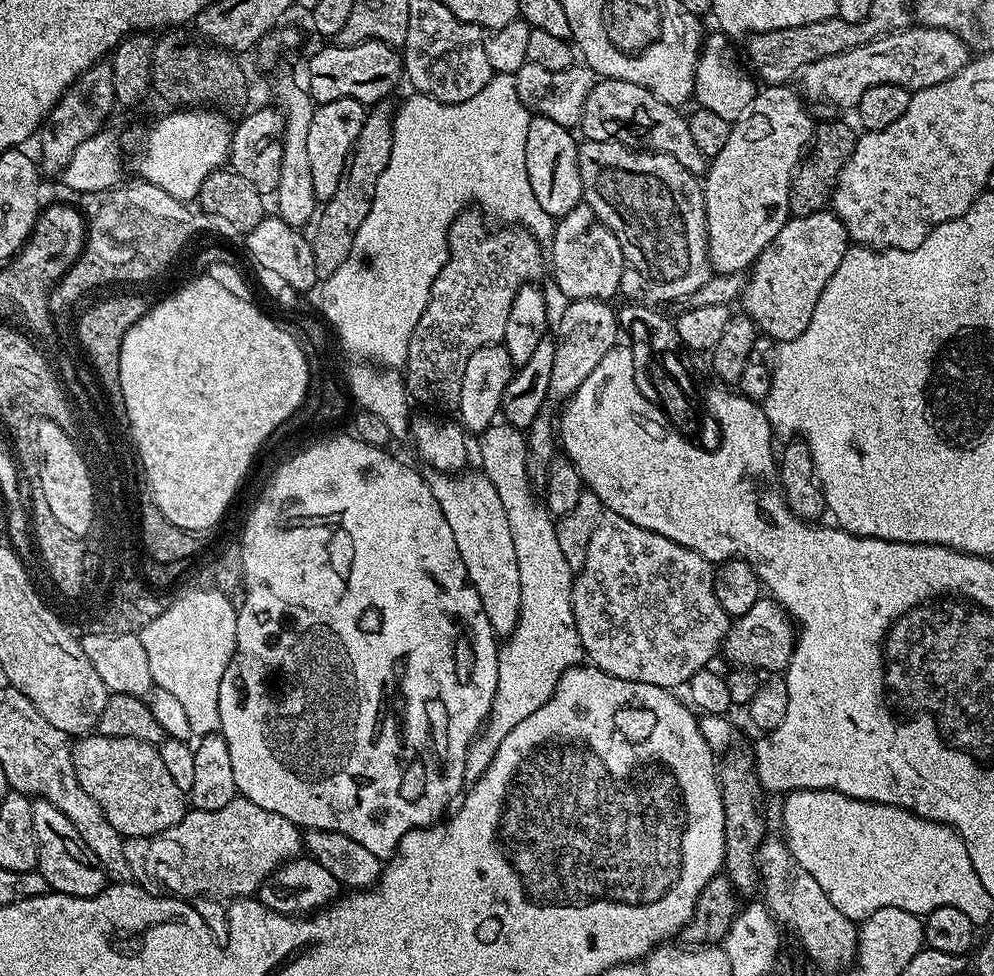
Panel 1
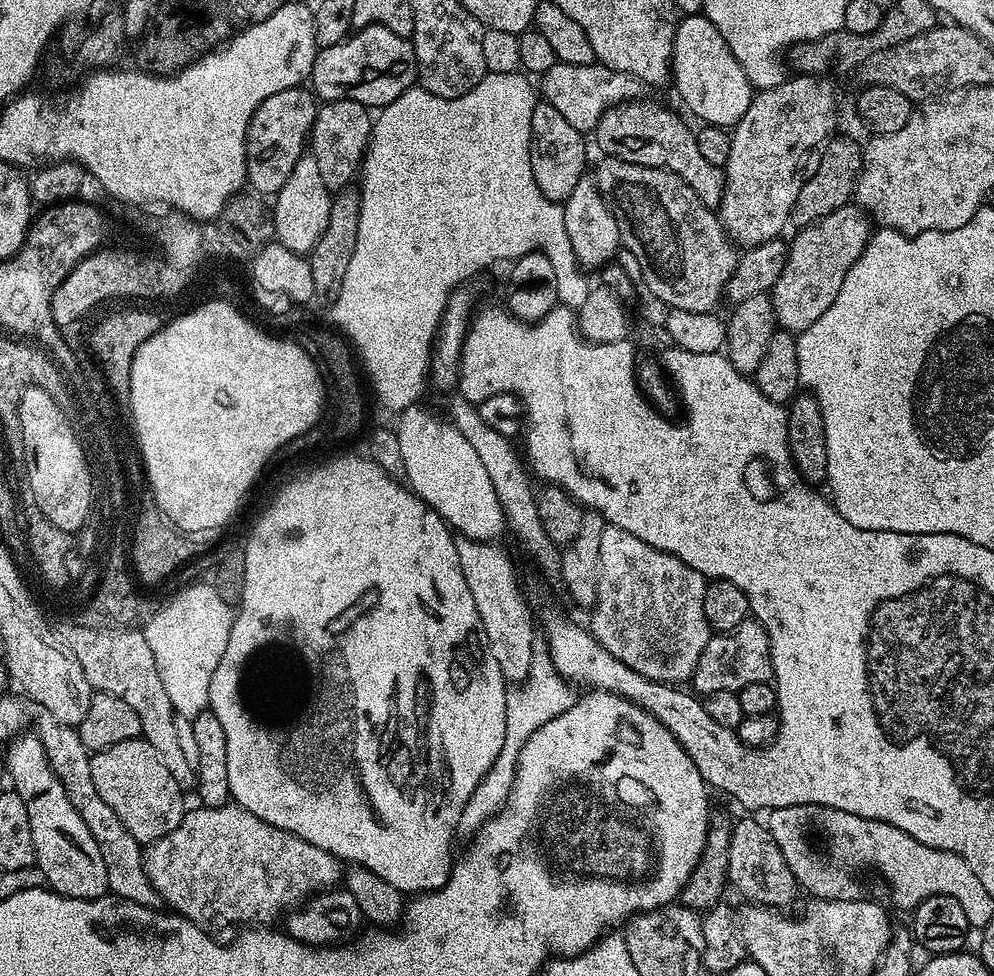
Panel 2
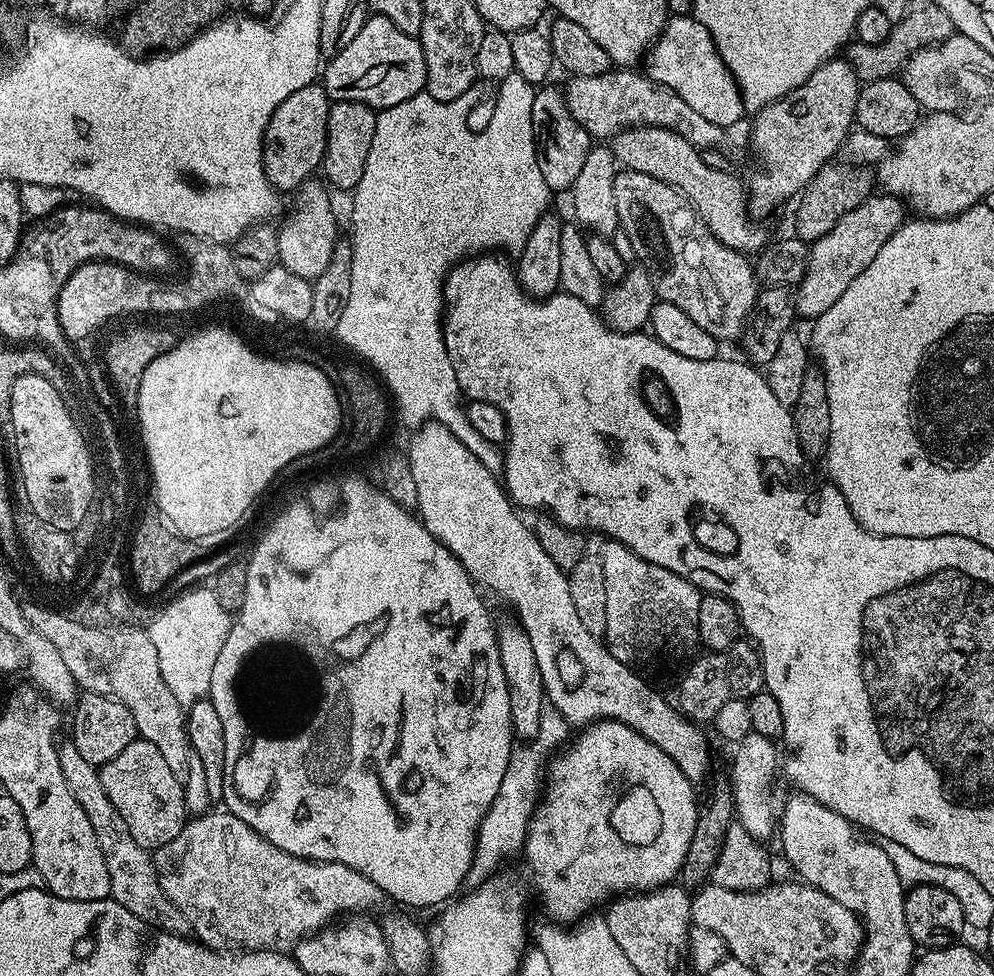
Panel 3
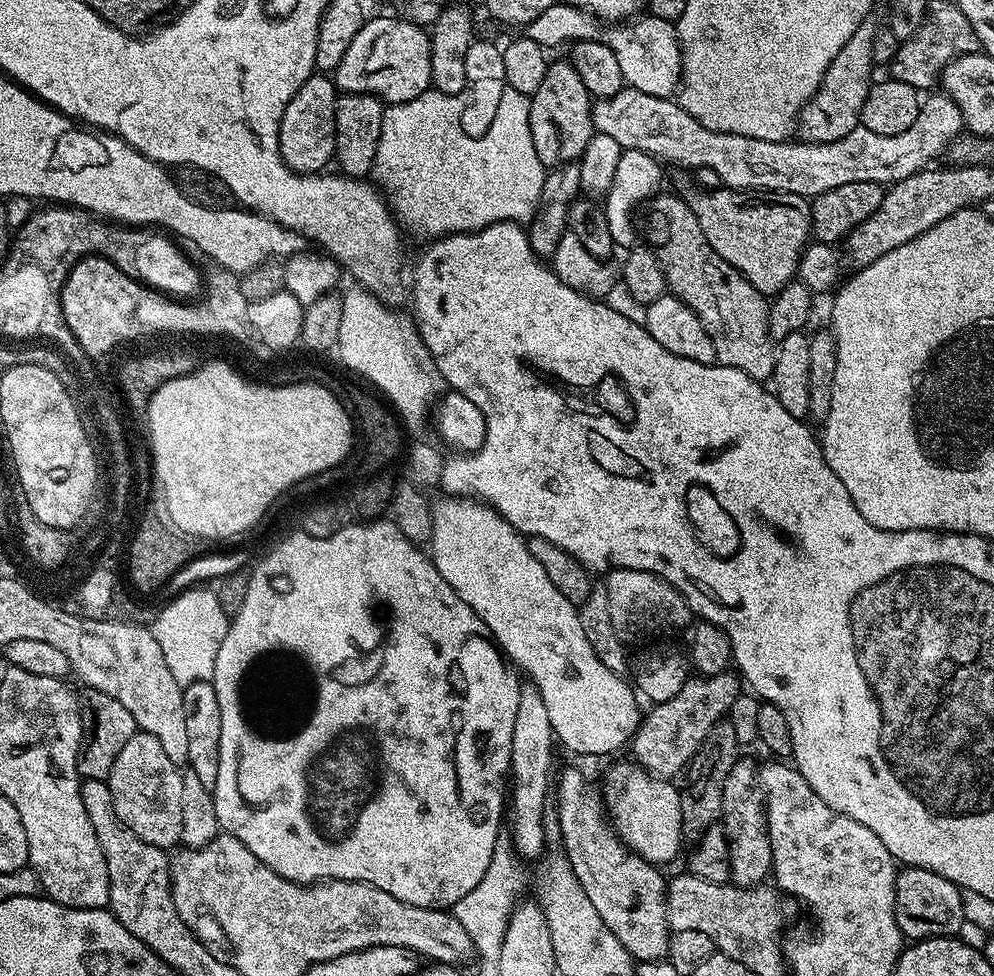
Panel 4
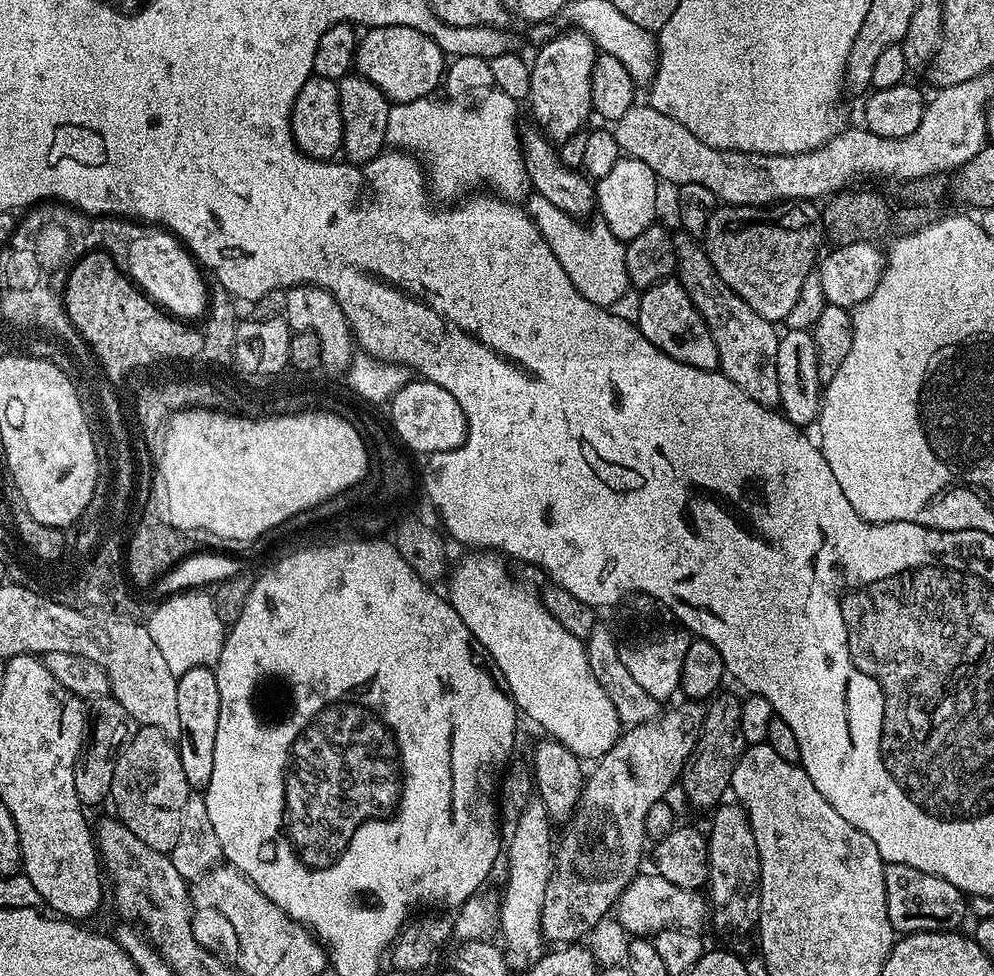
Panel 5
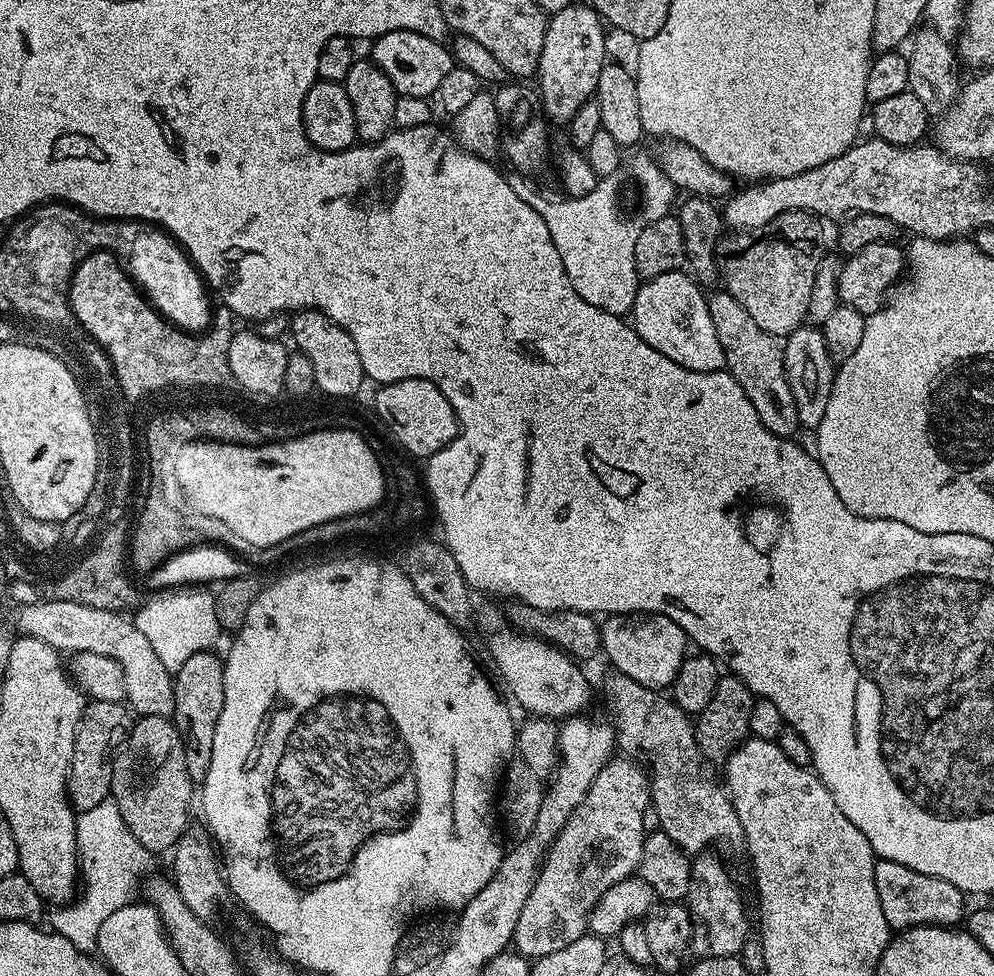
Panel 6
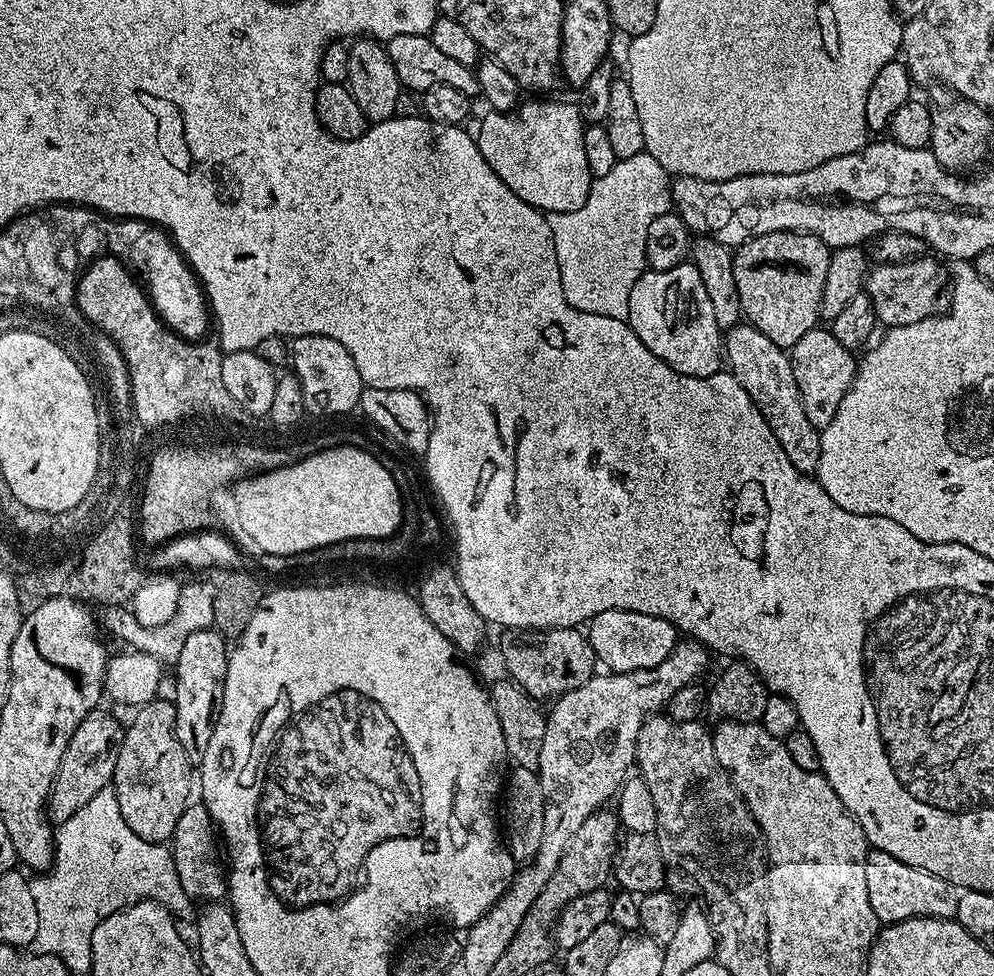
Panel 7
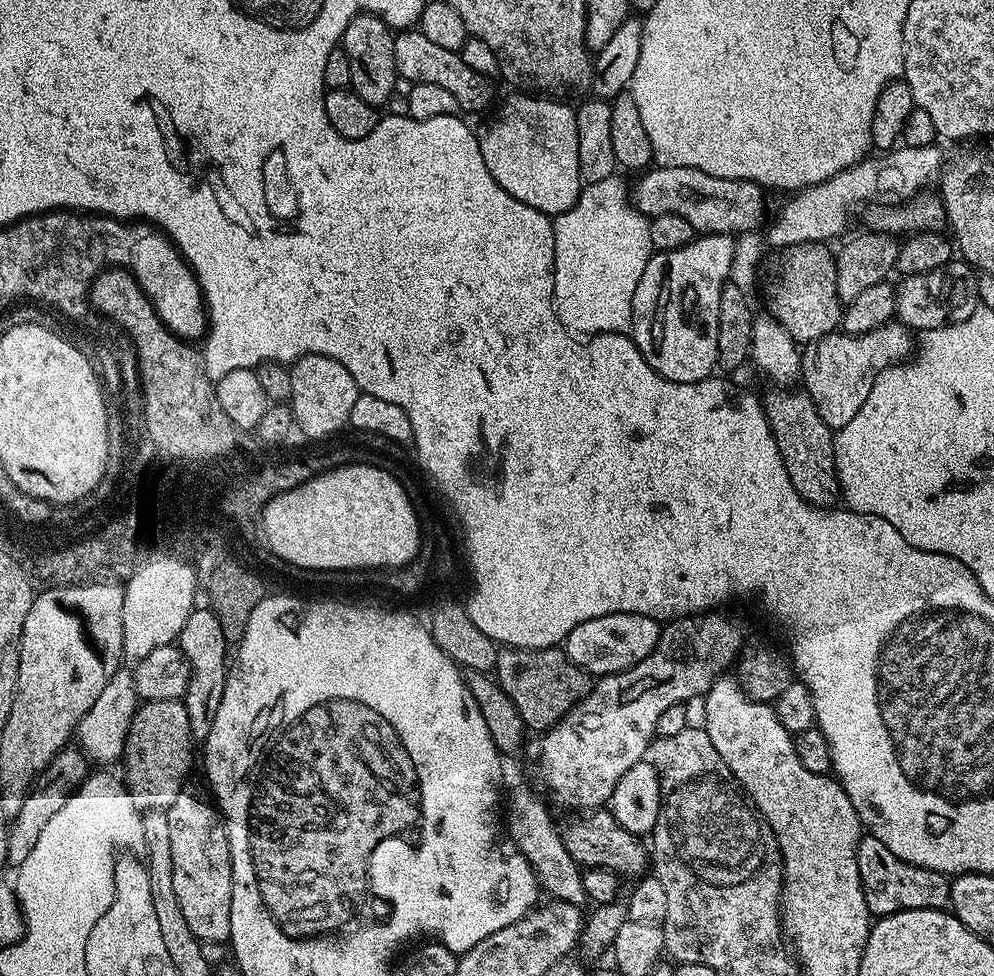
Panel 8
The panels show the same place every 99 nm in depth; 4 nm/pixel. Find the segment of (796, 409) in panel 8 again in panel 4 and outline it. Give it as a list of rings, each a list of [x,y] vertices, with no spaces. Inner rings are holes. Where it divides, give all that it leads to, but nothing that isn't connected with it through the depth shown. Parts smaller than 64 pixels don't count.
[[[656,194],[652,196],[647,205],[648,217],[644,224],[648,227],[648,240],[653,252],[655,252],[658,262],[664,271],[664,282],[667,291],[678,297],[706,326],[706,334],[710,334],[710,342],[714,342],[714,354],[716,363],[722,366],[730,366],[742,370],[742,374],[750,374],[750,378],[761,382],[771,381],[774,370],[774,341],[768,332],[768,310],[770,307],[769,297],[763,296],[730,262],[718,258],[706,242],[706,234],[702,234],[702,226],[698,226],[698,217],[693,214],[692,207],[683,198],[676,196],[662,196]]]

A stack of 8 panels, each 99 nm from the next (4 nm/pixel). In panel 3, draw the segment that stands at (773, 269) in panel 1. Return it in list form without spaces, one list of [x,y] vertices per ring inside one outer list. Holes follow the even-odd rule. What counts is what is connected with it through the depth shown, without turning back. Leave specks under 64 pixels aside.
[[[873,194],[863,200],[850,214],[842,214],[838,222],[834,222],[834,230],[830,234],[822,234],[822,238],[811,241],[808,250],[808,264],[805,274],[794,292],[794,312],[797,317],[815,318],[826,314],[842,293],[870,262],[878,255],[878,250],[886,246],[888,239],[906,222],[906,208],[901,201],[887,194]]]

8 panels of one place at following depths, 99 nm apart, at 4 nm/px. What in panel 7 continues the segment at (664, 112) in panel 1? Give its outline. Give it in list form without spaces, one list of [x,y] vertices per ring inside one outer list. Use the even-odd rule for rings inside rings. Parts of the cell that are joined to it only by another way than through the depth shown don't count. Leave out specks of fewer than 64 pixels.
[[[777,232],[775,236],[760,236],[741,244],[735,249],[732,260],[743,319],[762,330],[762,334],[766,334],[766,338],[770,338],[770,342],[774,342],[779,348],[793,348],[802,334],[821,323],[822,290],[826,290],[829,255],[828,245],[823,244],[819,236],[811,236],[809,232]]]

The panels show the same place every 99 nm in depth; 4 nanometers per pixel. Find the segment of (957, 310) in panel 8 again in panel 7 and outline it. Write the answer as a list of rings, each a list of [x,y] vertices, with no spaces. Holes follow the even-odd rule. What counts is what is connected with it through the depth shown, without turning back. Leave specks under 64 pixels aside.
[[[925,254],[919,260],[897,264],[877,263],[865,277],[864,291],[875,306],[877,321],[886,328],[924,321],[926,317],[943,315],[951,305],[950,274],[939,259]]]

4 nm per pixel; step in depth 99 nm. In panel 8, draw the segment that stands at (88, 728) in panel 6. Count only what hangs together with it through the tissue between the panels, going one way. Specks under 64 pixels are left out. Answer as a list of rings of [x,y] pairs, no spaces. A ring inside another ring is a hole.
[[[65,746],[36,777],[32,787],[28,789],[27,796],[24,797],[18,814],[11,817],[8,825],[9,865],[19,866],[22,862],[26,862],[26,854],[34,850],[34,842],[38,842],[38,834],[42,834],[46,822],[50,822],[50,818],[54,818],[54,814],[62,810],[66,798],[70,798],[72,793],[79,788],[80,783],[88,779],[90,775],[88,766],[90,766],[90,760],[79,747]]]

